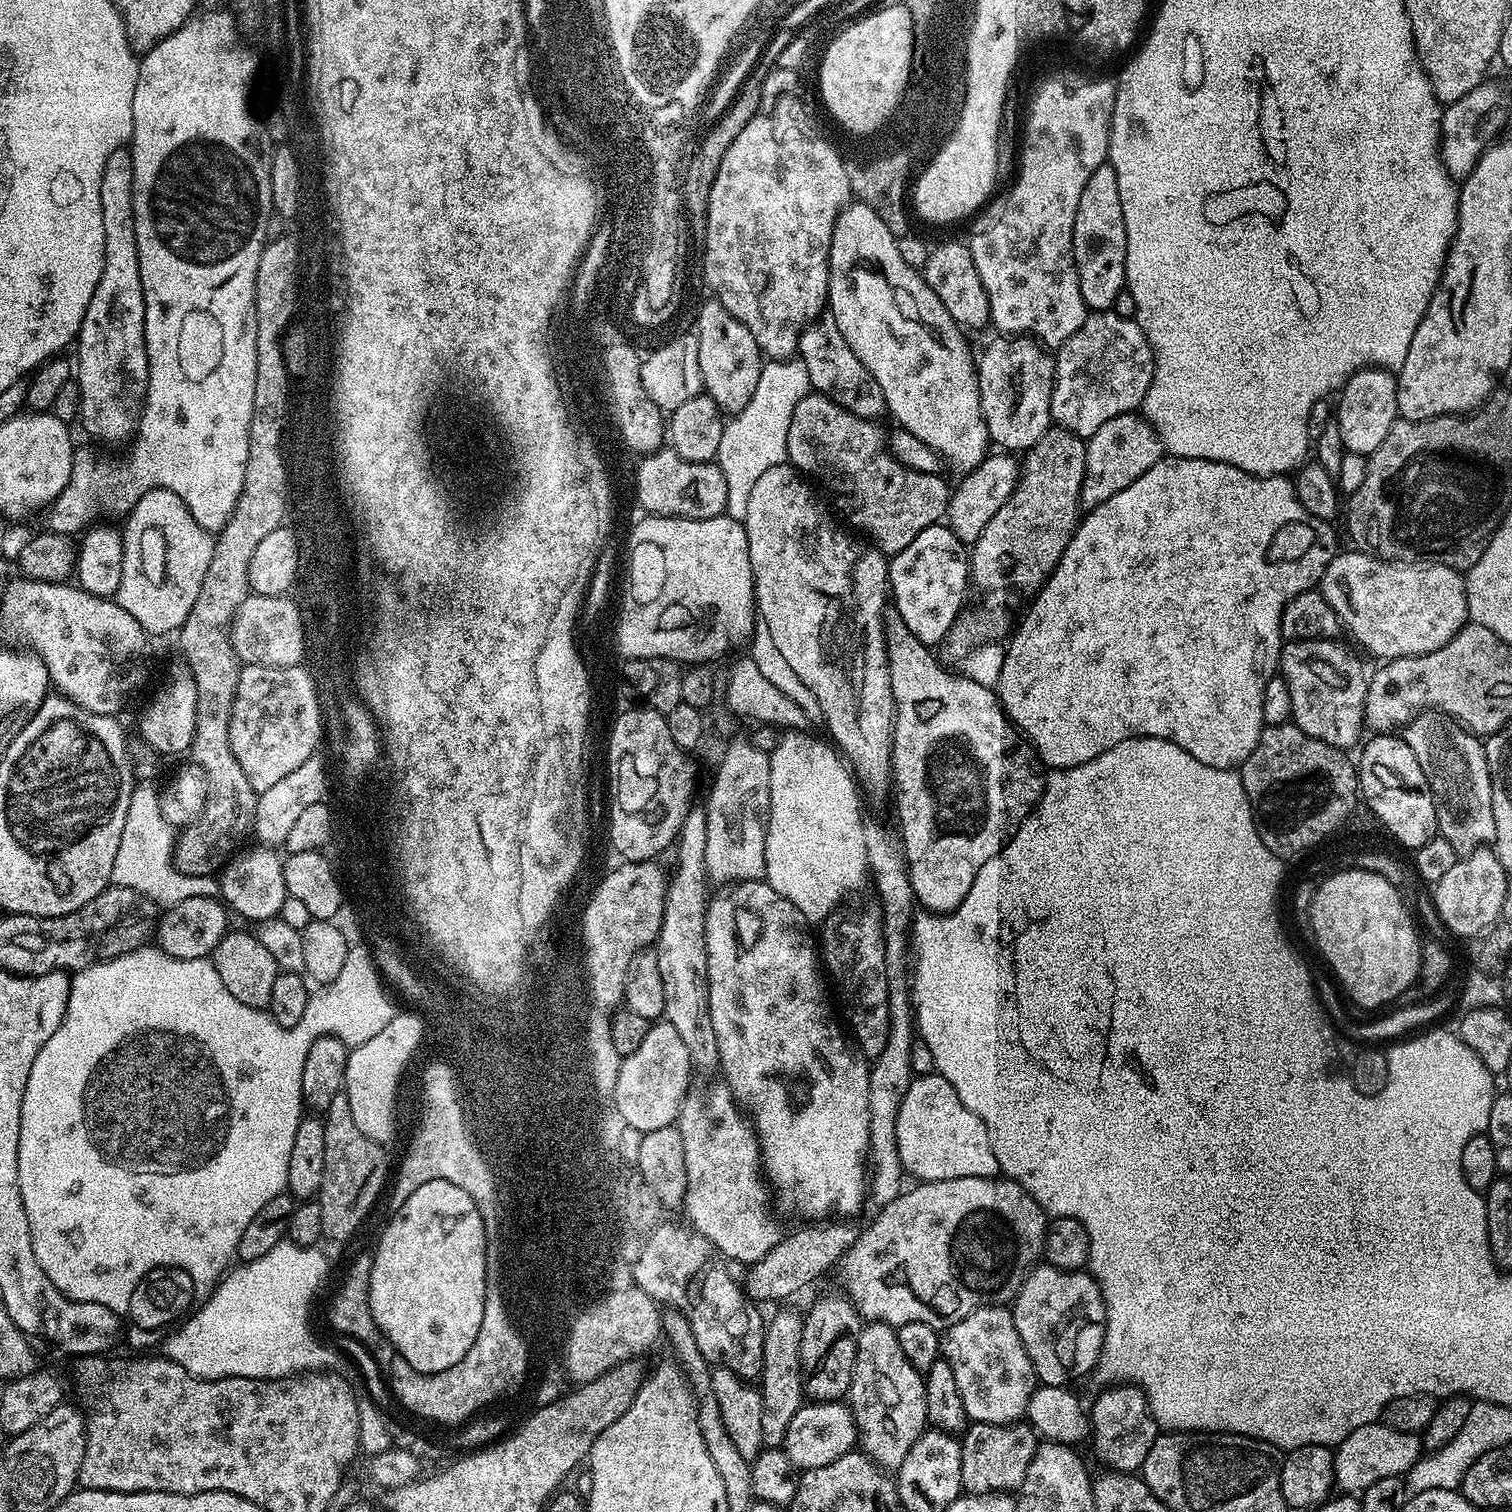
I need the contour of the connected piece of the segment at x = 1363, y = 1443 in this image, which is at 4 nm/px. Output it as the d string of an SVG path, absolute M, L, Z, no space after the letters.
M1383 1422L1358 1426L1340 1444L1335 1445L1334 1484L1341 1493L1359 1494L1366 1491L1381 1478L1403 1477L1422 1457L1422 1440L1417 1433L1399 1432Z

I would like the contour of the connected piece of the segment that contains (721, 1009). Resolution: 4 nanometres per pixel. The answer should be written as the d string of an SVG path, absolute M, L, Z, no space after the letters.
M741 880L739 884L730 884L719 889L720 892L711 897L708 913L706 914L706 954L708 955L708 1001L710 1002L710 1023L714 1025L714 1038L718 1038L718 1058L720 1059L719 1069L725 1072L726 1083L732 1089L732 1095L737 1101L750 1113L750 1119L756 1129L756 1135L760 1137L760 1155L762 1157L762 1171L771 1187L774 1189L777 1197L782 1196L785 1204L792 1212L797 1212L800 1216L822 1216L818 1218L852 1218L856 1211L864 1204L864 1196L866 1200L866 1165L870 1160L868 1143L870 1142L870 1082L868 1081L869 1061L851 1043L844 1041L845 1029L842 1027L841 1021L838 1019L838 1012L832 1009L832 1000L828 997L828 988L830 992L830 984L826 979L826 969L822 963L822 952L818 947L818 940L812 937L810 929L810 921L804 917L802 910L798 910L798 906L794 906L786 898L782 898L782 894L778 894L764 880Z

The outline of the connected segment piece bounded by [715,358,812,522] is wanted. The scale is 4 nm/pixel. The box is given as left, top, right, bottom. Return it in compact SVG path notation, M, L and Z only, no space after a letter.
M768 360L759 372L757 389L740 413L737 413L722 432L722 439L716 451L716 463L726 478L726 512L738 521L746 518L750 506L750 494L758 478L766 470L781 464L787 457L786 437L789 434L790 418L794 406L811 393L809 374L804 360Z

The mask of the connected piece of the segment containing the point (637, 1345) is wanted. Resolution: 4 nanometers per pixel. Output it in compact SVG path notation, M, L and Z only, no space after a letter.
M635 1286L620 1289L618 1298L614 1297L605 1297L599 1307L593 1307L583 1316L576 1324L572 1341L564 1346L564 1372L576 1384L594 1381L614 1366L639 1357L656 1339L661 1339L662 1312L656 1301Z

